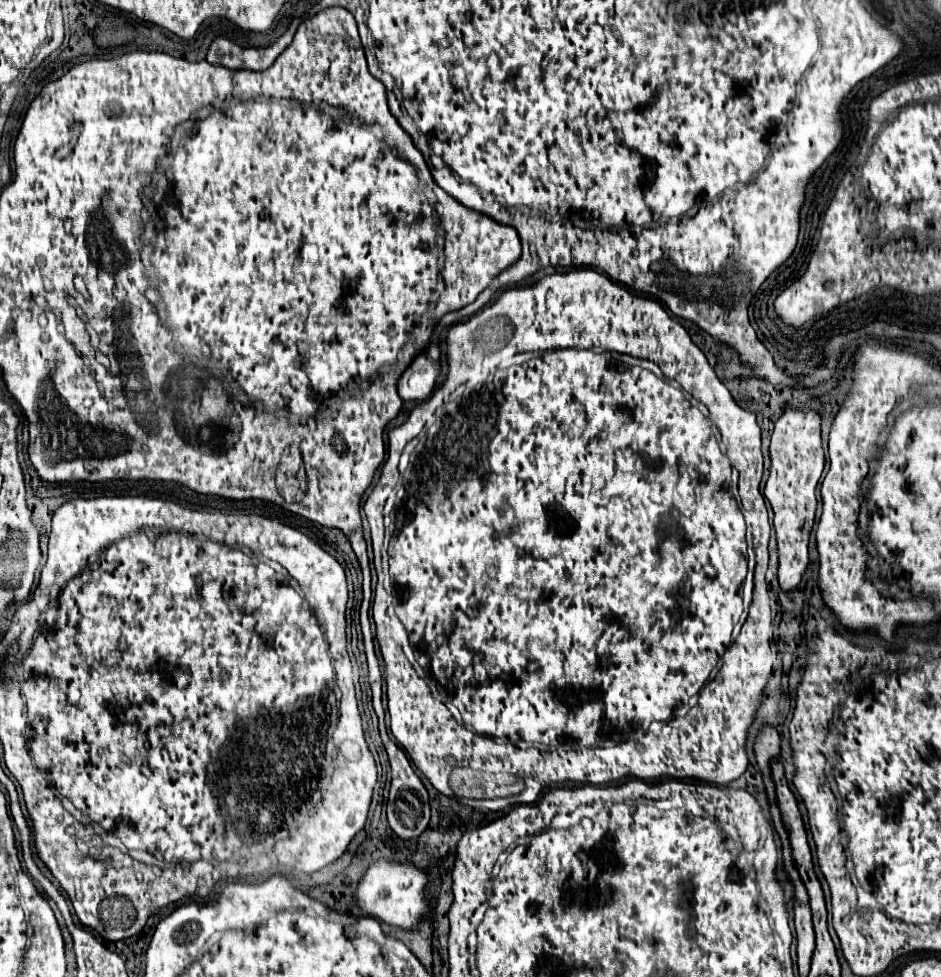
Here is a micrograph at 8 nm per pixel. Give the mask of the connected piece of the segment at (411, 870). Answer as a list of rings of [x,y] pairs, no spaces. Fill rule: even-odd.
[[[377,862],[373,864],[363,880],[357,886],[357,902],[363,910],[363,914],[375,916],[391,926],[399,928],[413,928],[419,924],[419,920],[427,914],[425,906],[425,884],[427,876],[417,870],[413,864],[395,864],[395,862]]]

